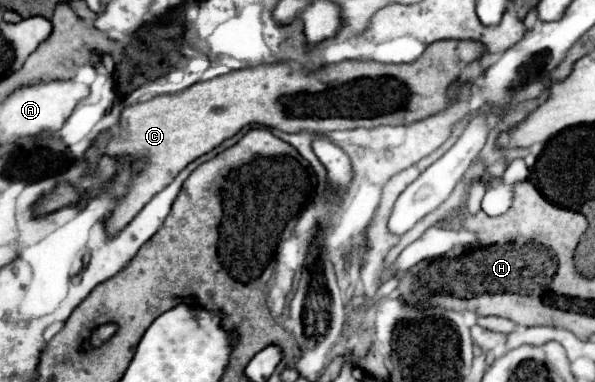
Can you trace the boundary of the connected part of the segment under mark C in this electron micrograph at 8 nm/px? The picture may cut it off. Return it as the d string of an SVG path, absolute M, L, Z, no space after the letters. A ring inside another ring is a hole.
M443 40L433 42L425 54L413 64L379 64L379 62L361 62L361 60L345 60L339 64L325 66L317 70L317 74L303 74L293 70L287 64L261 64L255 68L235 70L225 76L217 76L207 82L197 82L177 94L155 96L147 102L139 102L123 108L117 130L105 130L97 136L95 144L85 152L85 162L91 170L97 168L103 156L121 156L129 158L129 166L141 162L141 170L131 174L127 192L123 198L117 198L115 208L105 216L105 230L109 238L115 238L137 214L139 210L167 184L175 180L175 176L195 158L207 154L215 146L219 146L225 138L235 136L241 128L249 124L263 124L267 128L277 128L283 132L333 132L333 130L349 130L349 128L375 128L375 126L399 126L411 124L433 114L447 110L457 96L457 90L463 84L473 84L475 78L483 74L481 60L485 56L483 44L475 40Z

